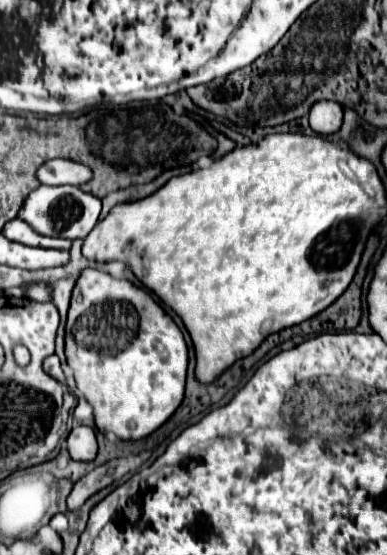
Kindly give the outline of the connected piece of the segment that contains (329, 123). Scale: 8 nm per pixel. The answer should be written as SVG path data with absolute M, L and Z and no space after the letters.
M322 99L320 103L314 103L310 109L310 127L318 135L330 135L336 133L342 125L342 105Z

